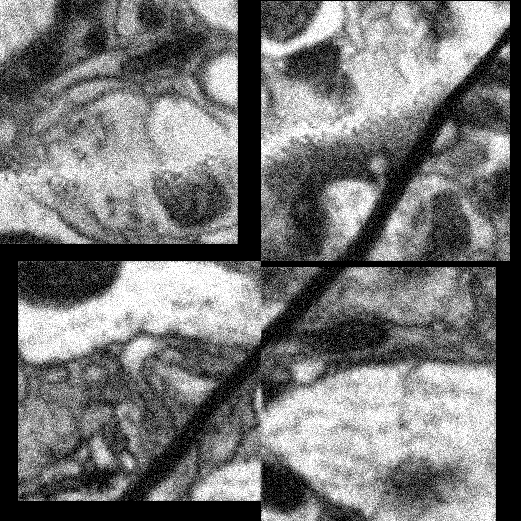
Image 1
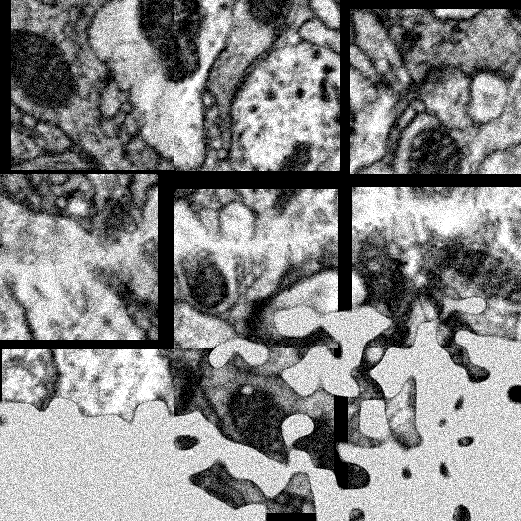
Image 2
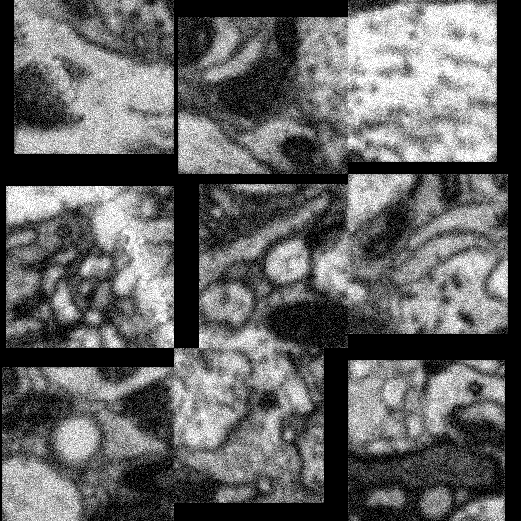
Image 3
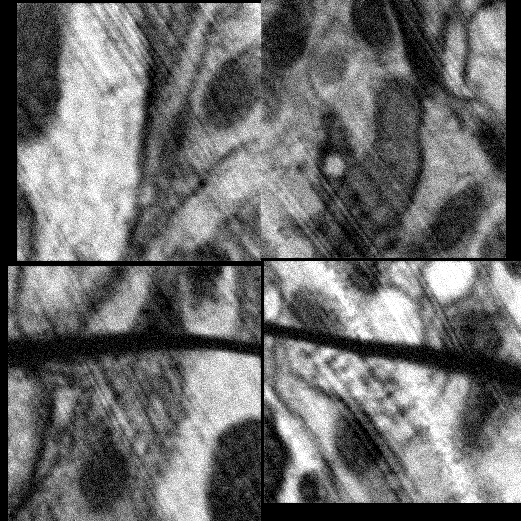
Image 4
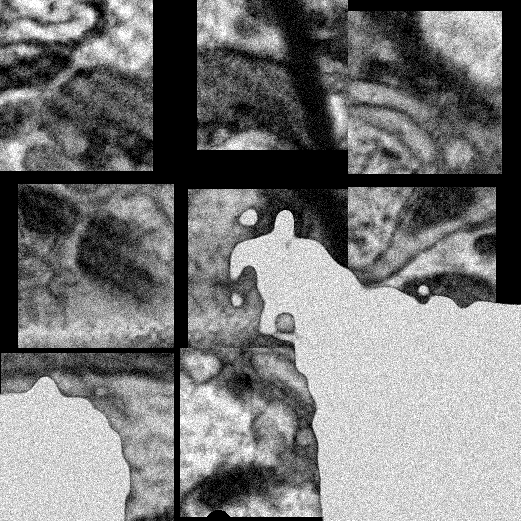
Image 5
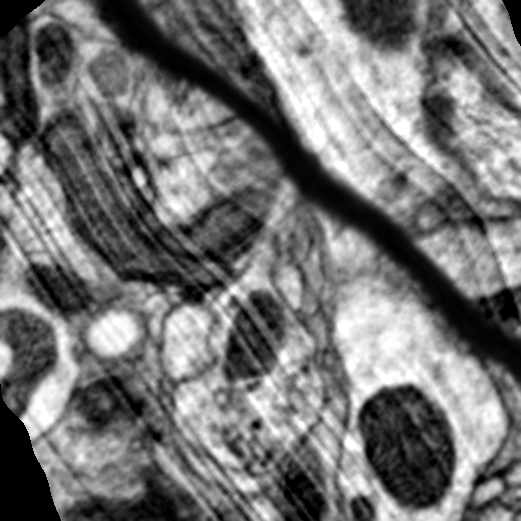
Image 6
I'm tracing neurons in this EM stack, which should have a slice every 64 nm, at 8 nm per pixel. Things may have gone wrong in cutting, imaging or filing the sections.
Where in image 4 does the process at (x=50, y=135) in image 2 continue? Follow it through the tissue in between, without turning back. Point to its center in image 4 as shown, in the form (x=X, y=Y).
(x=101, y=397)

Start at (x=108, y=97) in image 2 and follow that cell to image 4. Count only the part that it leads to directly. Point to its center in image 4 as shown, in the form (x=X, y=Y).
(x=157, y=415)

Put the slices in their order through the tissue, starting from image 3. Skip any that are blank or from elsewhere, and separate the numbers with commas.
3, 1, 5, 6, 4, 2

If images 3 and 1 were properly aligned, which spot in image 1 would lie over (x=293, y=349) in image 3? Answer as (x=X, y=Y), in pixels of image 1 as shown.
(x=479, y=186)

